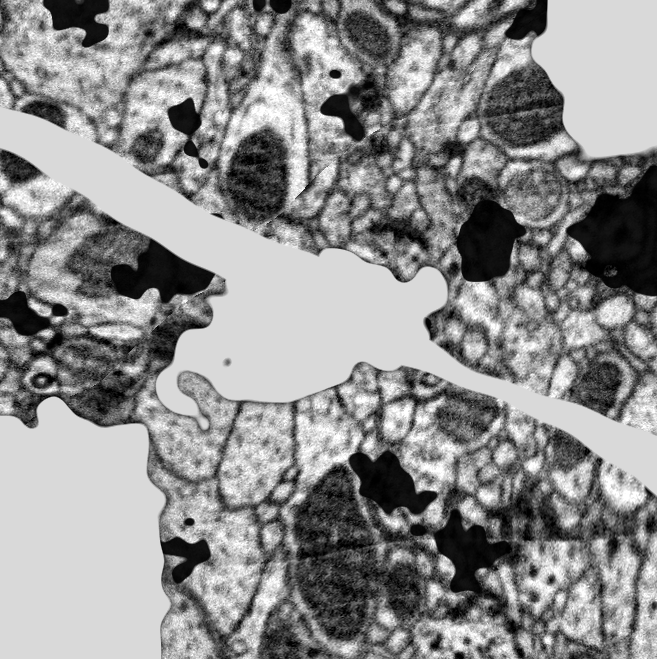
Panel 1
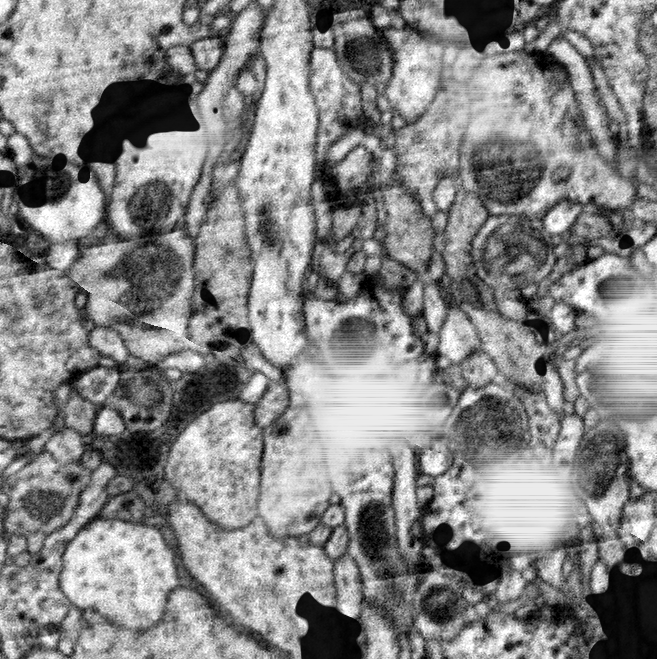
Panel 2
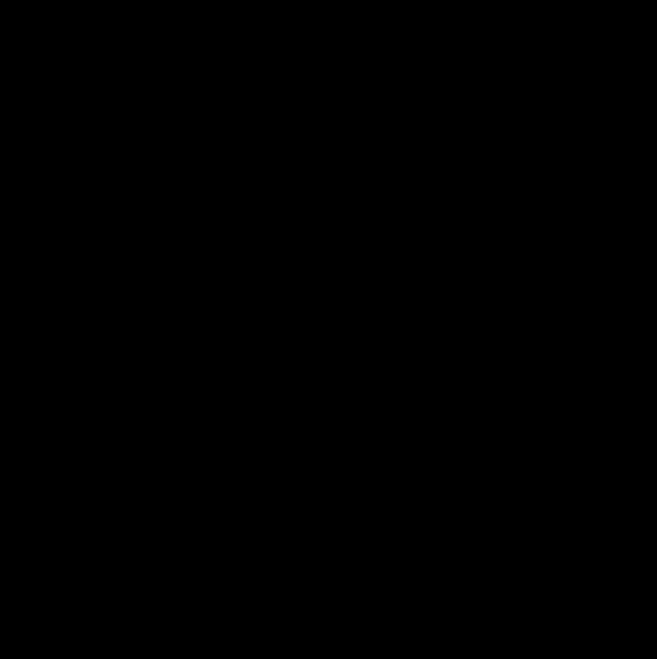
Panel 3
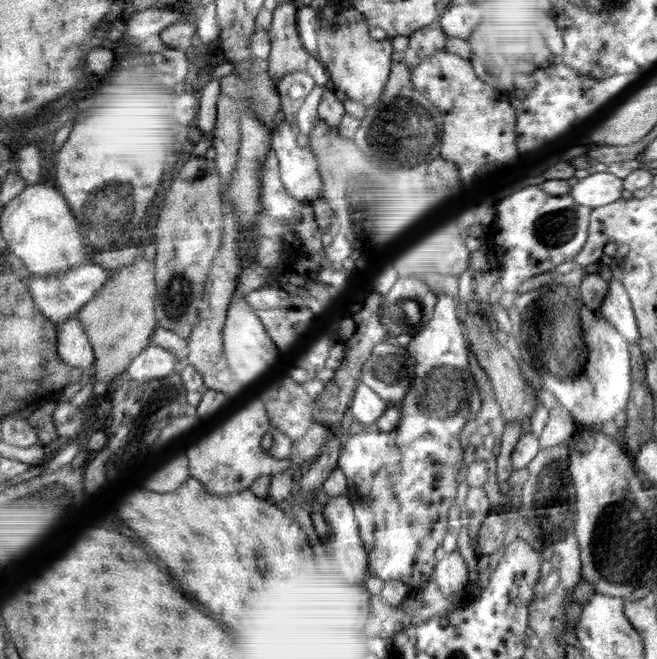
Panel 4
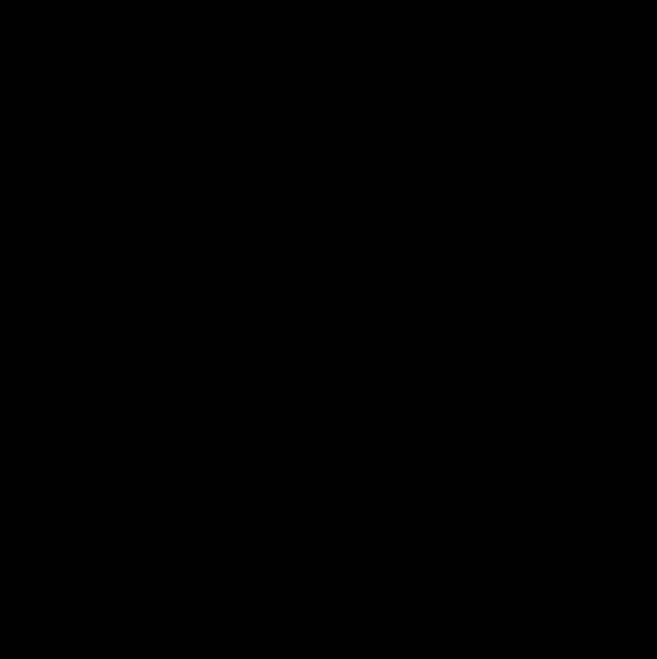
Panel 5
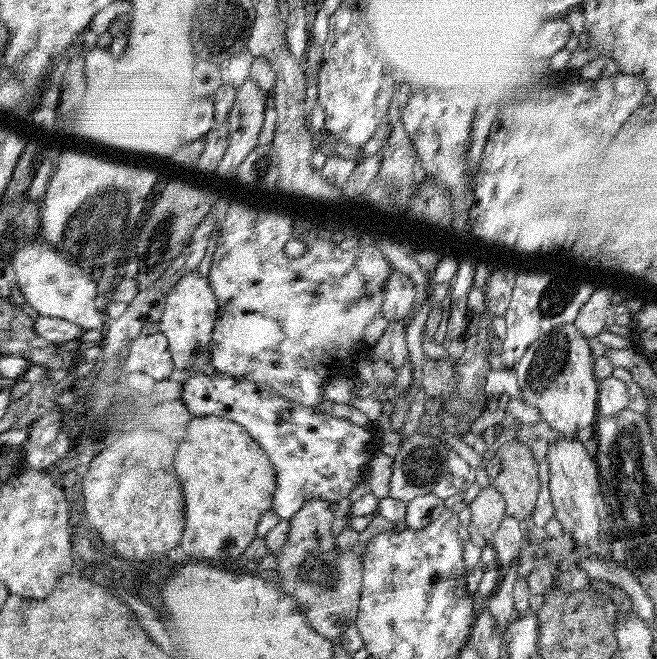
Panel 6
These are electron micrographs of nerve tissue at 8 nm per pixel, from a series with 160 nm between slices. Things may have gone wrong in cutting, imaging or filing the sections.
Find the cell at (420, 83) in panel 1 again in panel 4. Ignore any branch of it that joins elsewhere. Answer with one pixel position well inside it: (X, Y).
(356, 64)

